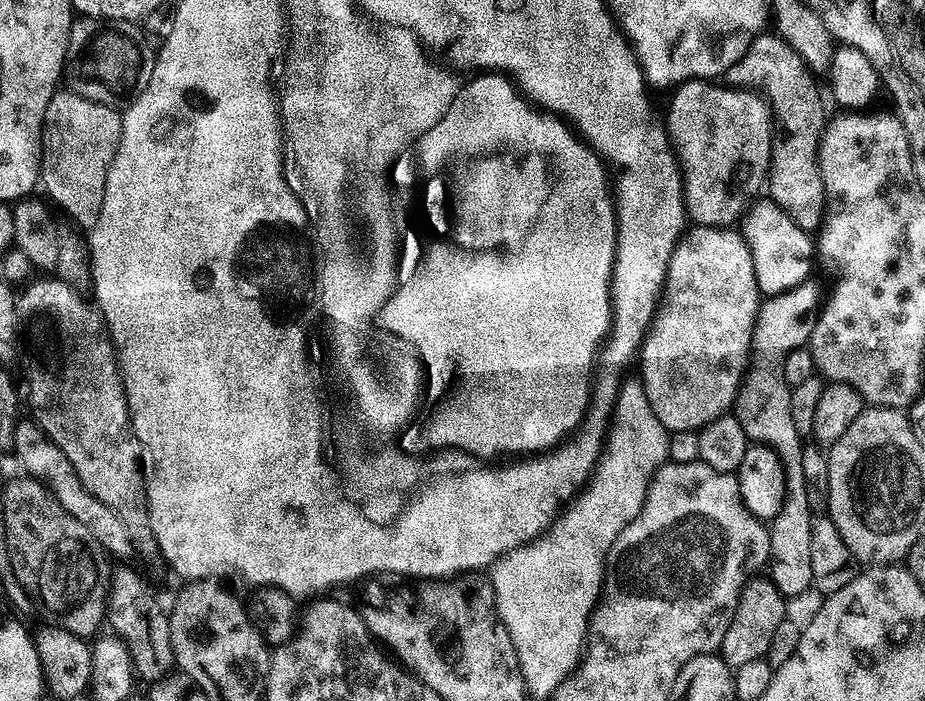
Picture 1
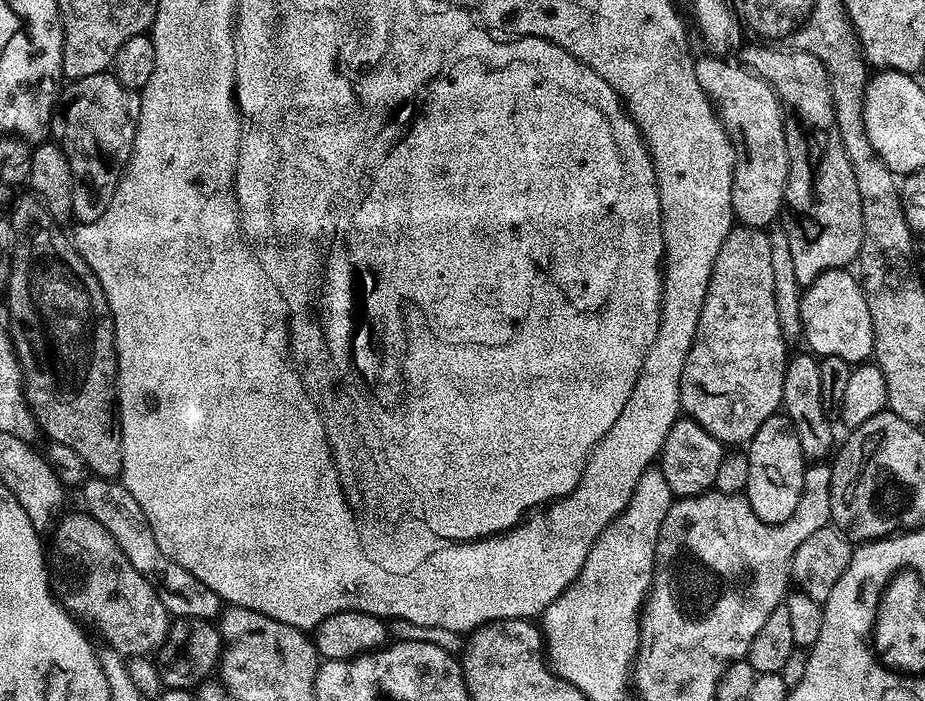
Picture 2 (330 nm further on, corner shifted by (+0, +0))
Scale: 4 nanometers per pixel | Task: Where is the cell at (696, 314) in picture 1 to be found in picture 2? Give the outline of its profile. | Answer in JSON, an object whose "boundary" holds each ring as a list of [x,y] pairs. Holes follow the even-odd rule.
{"boundary":[[[733,227],[718,250],[718,258],[714,262],[714,270],[710,274],[710,282],[706,290],[706,298],[702,302],[702,314],[698,318],[698,330],[694,334],[694,342],[690,346],[690,354],[686,354],[686,366],[682,366],[682,382],[680,383],[680,406],[685,417],[696,420],[714,438],[718,438],[725,446],[744,446],[758,434],[758,426],[766,422],[766,418],[777,415],[784,403],[784,379],[786,366],[790,359],[789,341],[782,334],[782,326],[778,326],[778,306],[774,306],[774,269],[770,263],[770,238],[763,228]]]}

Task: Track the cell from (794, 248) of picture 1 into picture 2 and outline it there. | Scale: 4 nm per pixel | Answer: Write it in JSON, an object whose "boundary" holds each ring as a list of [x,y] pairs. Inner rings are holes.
{"boundary":[[[848,268],[826,270],[814,283],[807,285],[800,298],[800,317],[802,336],[808,339],[809,353],[817,357],[842,358],[855,366],[872,356],[874,326],[870,322],[870,306],[866,306],[861,281],[850,273]]]}

